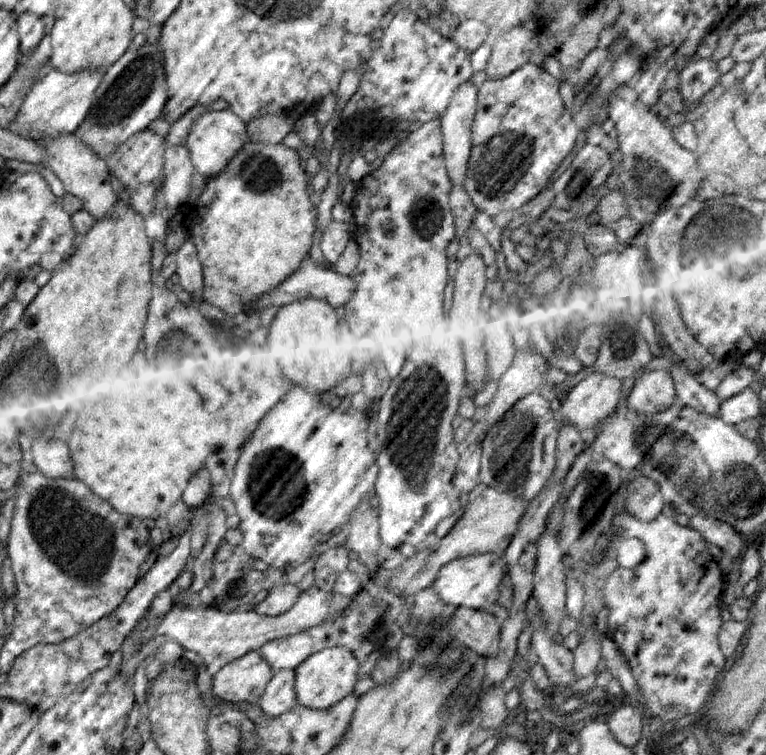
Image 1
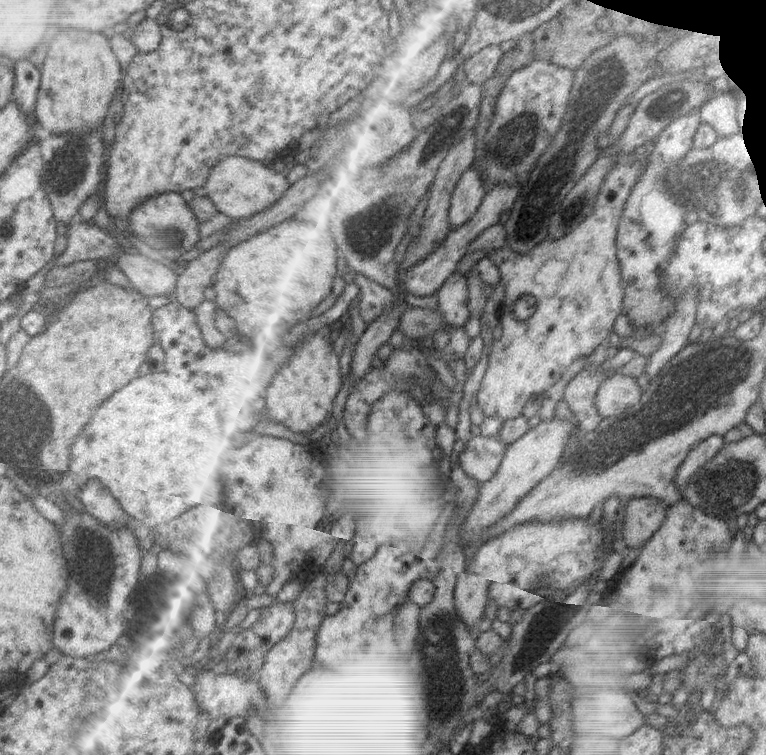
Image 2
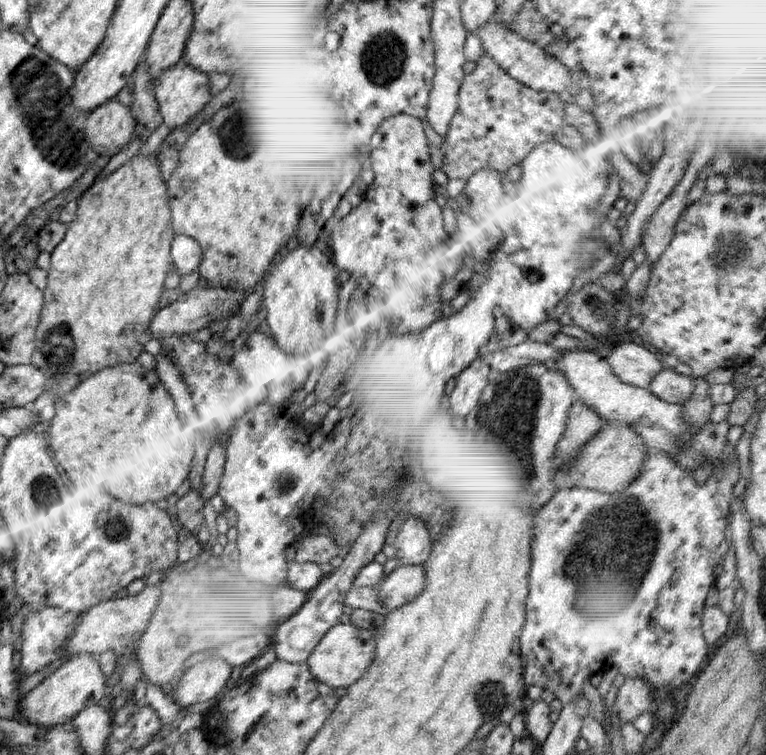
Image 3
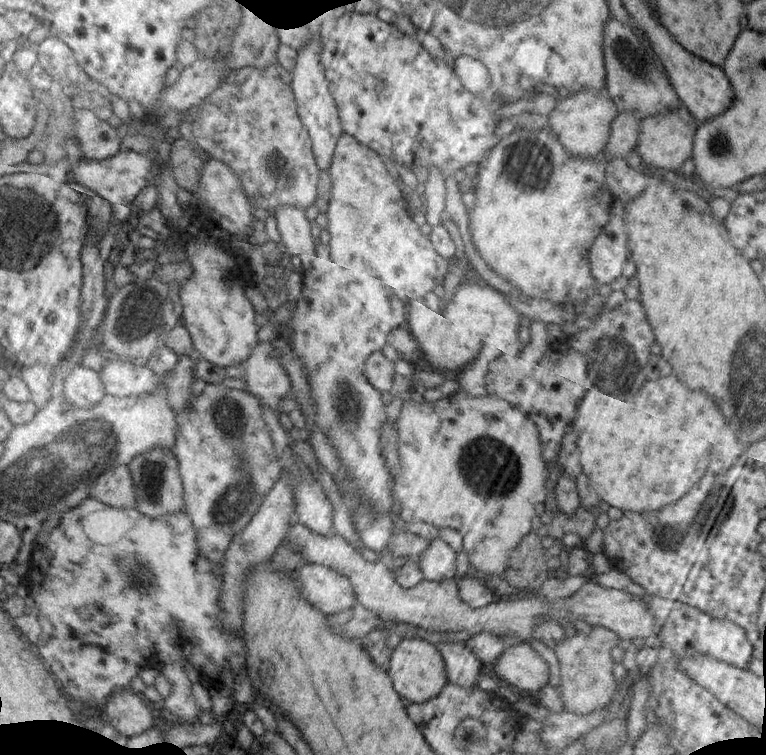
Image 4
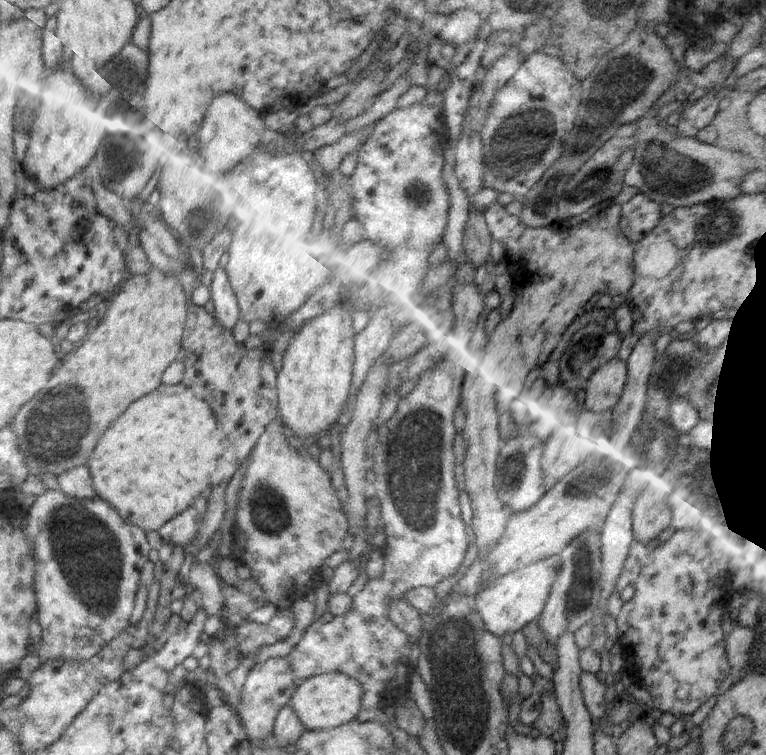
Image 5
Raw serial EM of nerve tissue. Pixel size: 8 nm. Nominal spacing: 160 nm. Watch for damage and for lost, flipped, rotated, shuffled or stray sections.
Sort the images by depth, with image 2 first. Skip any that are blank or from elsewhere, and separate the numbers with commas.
2, 5, 1, 4, 3

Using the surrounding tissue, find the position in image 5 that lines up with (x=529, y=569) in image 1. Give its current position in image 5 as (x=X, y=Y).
(x=540, y=591)

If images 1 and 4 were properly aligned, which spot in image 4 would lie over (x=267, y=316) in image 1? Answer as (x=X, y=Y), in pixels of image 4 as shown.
(x=509, y=325)

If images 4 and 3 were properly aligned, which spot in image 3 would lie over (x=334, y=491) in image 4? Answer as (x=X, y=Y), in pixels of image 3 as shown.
(x=415, y=495)

